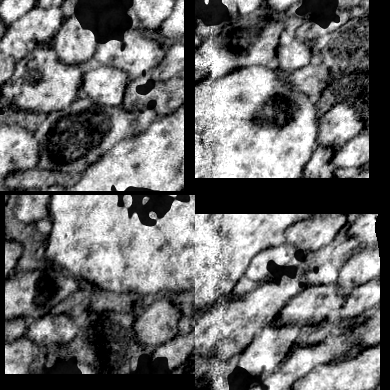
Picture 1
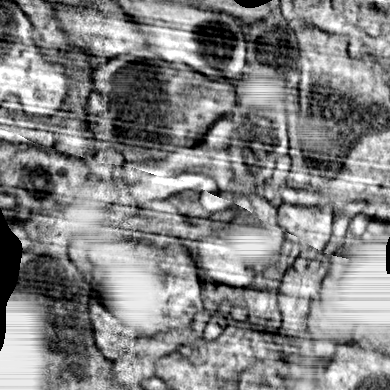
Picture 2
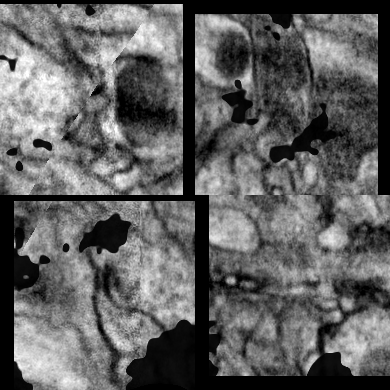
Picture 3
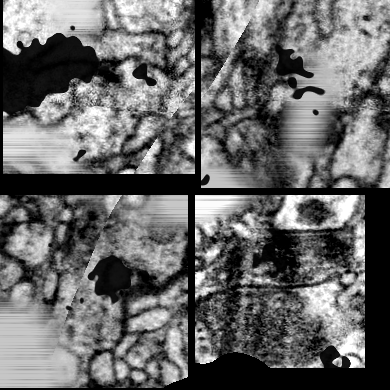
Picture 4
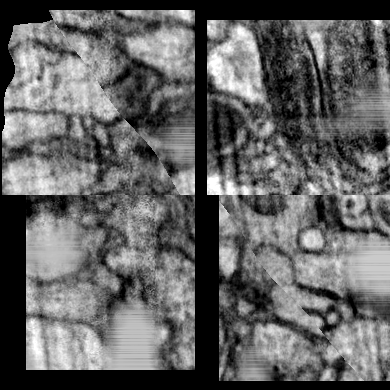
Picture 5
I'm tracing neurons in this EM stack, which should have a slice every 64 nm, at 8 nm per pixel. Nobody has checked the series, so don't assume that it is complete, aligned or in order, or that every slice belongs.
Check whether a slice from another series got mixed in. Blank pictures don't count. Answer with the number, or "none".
1

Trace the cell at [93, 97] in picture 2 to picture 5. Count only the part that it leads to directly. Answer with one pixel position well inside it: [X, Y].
[100, 132]

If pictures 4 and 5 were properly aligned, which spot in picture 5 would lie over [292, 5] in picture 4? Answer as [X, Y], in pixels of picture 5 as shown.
[35, 152]

